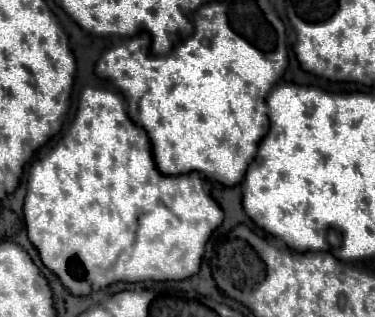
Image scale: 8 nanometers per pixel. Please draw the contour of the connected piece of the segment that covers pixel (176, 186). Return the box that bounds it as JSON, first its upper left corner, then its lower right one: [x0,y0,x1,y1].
[24,88,222,296]

